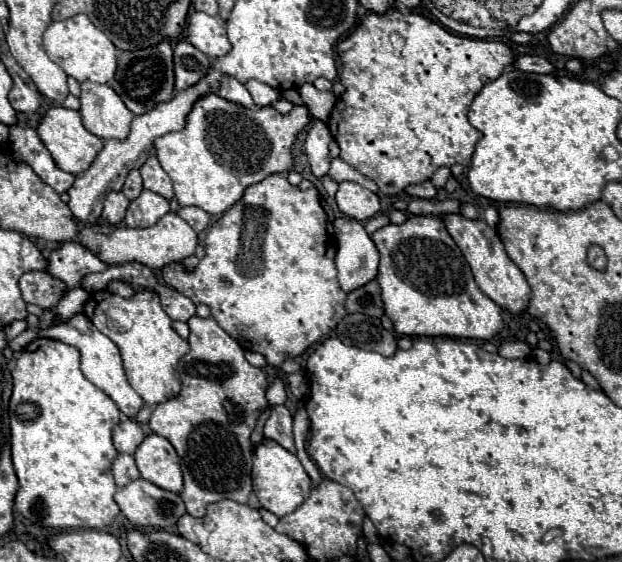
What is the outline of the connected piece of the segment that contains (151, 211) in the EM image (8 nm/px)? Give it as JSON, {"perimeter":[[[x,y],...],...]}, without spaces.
{"perimeter":[[[143,190],[135,200],[131,200],[125,214],[125,224],[129,228],[153,226],[167,212],[169,212],[169,202],[165,198],[161,198],[155,192]]]}

